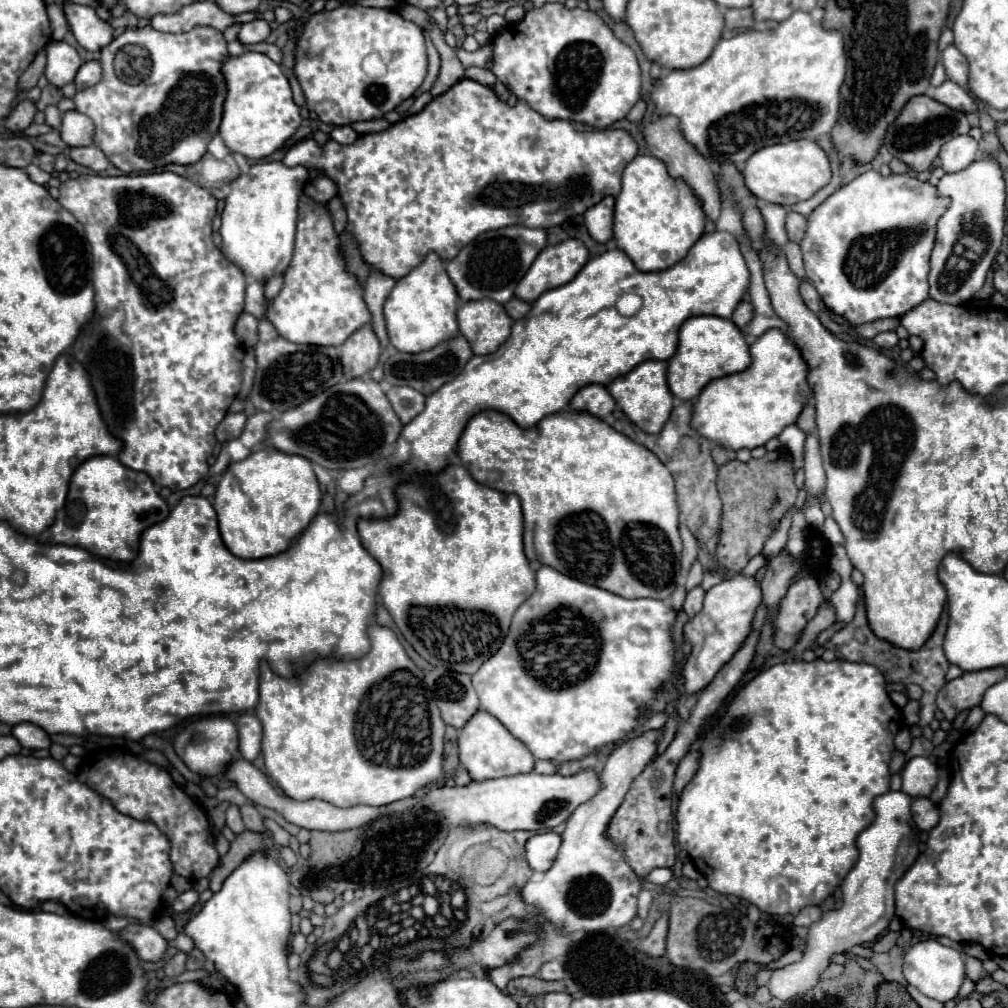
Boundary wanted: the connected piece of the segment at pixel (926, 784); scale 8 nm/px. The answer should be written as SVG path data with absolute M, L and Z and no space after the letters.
M912 758L902 770L902 792L912 798L930 796L936 782L936 764L930 758Z

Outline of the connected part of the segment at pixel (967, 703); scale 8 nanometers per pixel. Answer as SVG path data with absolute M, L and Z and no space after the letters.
M986 668L978 672L964 672L960 678L946 682L938 692L938 708L952 722L962 710L970 710L982 702L988 686L1006 678L1006 668Z

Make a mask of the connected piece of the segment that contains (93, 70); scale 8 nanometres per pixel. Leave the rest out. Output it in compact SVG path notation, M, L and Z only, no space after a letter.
M94 60L94 62L84 62L80 66L80 70L76 72L76 78L74 78L74 84L78 90L82 88L88 88L88 86L94 86L98 80L100 80L100 64Z

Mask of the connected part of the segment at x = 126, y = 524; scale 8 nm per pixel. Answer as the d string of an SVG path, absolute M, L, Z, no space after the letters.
M94 456L78 466L70 482L64 510L58 512L56 522L38 538L40 542L80 546L98 558L132 562L140 534L148 526L162 522L168 512L168 504L154 490L154 482L146 472L136 472L112 456Z

